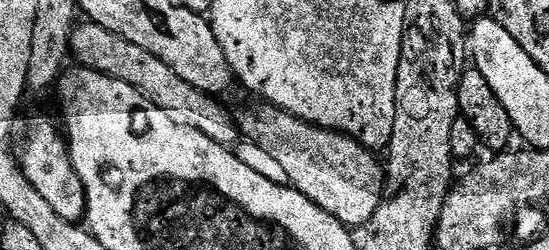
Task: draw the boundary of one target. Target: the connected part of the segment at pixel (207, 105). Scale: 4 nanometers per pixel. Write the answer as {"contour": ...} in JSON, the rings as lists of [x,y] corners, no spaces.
{"contour":[[[81,23],[74,26],[70,39],[70,52],[79,63],[88,69],[96,69],[107,77],[117,79],[121,83],[129,83],[137,92],[142,93],[154,108],[164,109],[174,115],[182,124],[196,129],[213,139],[218,145],[234,146],[241,134],[236,118],[210,93],[203,93],[193,83],[185,83],[181,75],[173,71],[173,67],[165,67],[157,55],[149,55],[145,47],[137,47],[137,43],[129,43],[121,35],[109,31],[100,25]]]}

